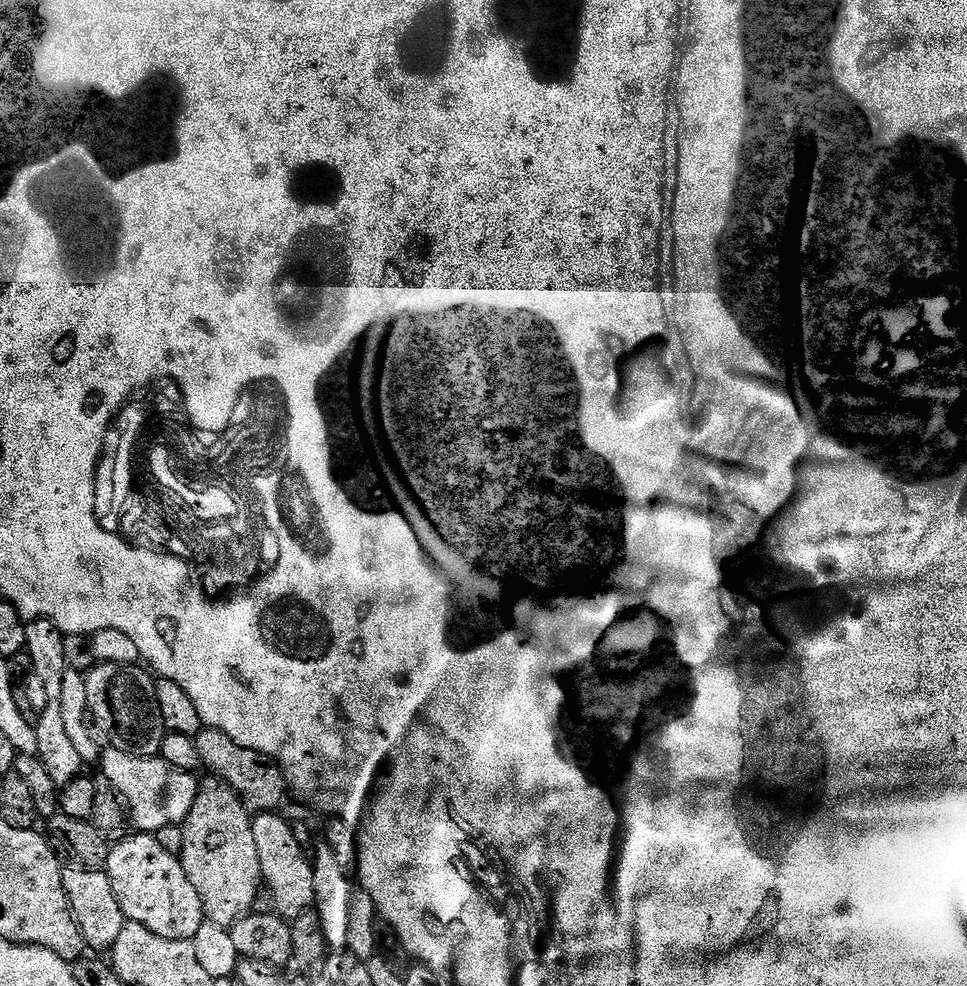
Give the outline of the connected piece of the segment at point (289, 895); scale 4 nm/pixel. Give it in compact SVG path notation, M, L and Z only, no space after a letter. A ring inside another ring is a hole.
M275 811L257 812L251 817L252 834L254 836L254 850L258 852L258 862L260 863L260 874L262 877L263 887L272 898L275 911L281 917L291 918L297 916L299 912L307 912L313 907L316 899L314 890L314 876L312 874L312 862L305 845L298 842L294 834L292 824L284 821Z

